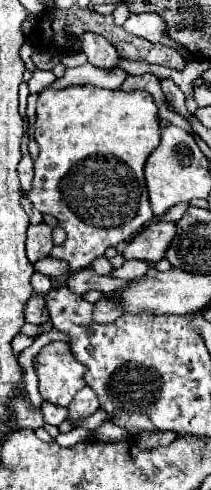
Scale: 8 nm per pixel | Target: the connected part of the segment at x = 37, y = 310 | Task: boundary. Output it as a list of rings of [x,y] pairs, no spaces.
[[[37,294],[37,296],[31,298],[31,302],[27,302],[25,318],[27,318],[27,322],[31,322],[31,324],[45,324],[45,322],[49,322],[49,316],[47,316],[47,308],[45,308],[43,296]]]

